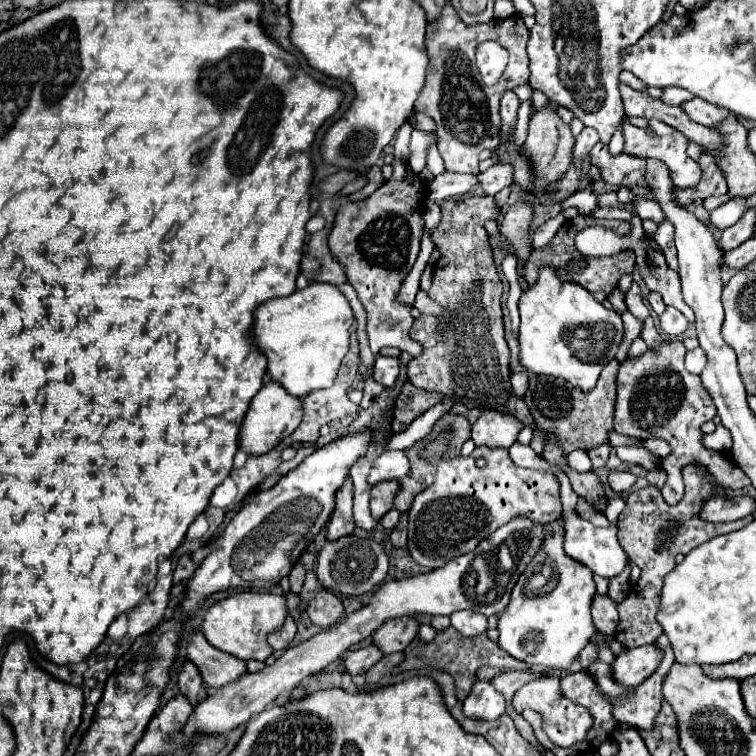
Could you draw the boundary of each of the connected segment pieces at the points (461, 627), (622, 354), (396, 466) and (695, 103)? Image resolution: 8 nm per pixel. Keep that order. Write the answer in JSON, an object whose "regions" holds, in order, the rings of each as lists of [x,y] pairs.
{"regions":[[[[469,609],[455,611],[453,615],[449,615],[449,619],[451,619],[451,627],[455,627],[465,637],[475,637],[487,631],[487,617]]],[[[629,311],[623,313],[623,325],[625,325],[625,331],[623,331],[623,341],[619,345],[619,351],[615,355],[615,359],[619,363],[623,363],[627,359],[627,353],[629,353],[629,347],[633,343],[633,339],[639,335],[641,327],[639,327],[639,319],[633,319],[633,315]]],[[[385,451],[381,453],[369,473],[369,485],[377,485],[381,481],[391,481],[391,479],[401,479],[409,473],[409,459],[405,457],[403,451]]],[[[697,97],[691,101],[685,101],[681,109],[689,115],[689,119],[693,119],[699,125],[707,125],[707,127],[711,127],[713,123],[721,123],[727,117],[727,111],[723,107],[705,103],[703,99],[697,99]]]]}

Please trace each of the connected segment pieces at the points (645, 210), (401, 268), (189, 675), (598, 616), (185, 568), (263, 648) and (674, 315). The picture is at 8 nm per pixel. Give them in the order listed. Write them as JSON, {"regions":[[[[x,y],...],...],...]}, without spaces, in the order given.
{"regions":[[[[637,197],[635,203],[633,203],[633,209],[635,209],[635,213],[637,213],[643,221],[649,219],[649,221],[653,221],[653,223],[659,225],[659,223],[666,220],[665,213],[661,211],[659,203],[657,203],[657,201],[651,201],[651,199]]],[[[395,159],[393,169],[393,177],[371,197],[357,203],[347,201],[339,207],[327,245],[331,255],[345,267],[347,281],[355,287],[359,301],[367,311],[367,337],[373,355],[377,355],[381,347],[399,347],[415,357],[423,351],[423,347],[409,339],[409,329],[413,325],[411,307],[401,305],[395,297],[401,281],[411,271],[419,255],[425,187],[405,161]]],[[[191,661],[183,663],[183,669],[179,673],[179,689],[181,689],[181,693],[185,693],[185,697],[189,699],[189,703],[193,707],[197,707],[197,701],[207,699],[207,695],[209,695],[209,691],[203,685],[201,673],[197,671],[197,667]]],[[[595,595],[591,603],[591,615],[599,633],[609,637],[615,635],[619,615],[617,615],[617,603],[609,595]]],[[[183,555],[179,558],[175,571],[173,572],[173,584],[188,581],[197,569],[190,555]]],[[[245,591],[245,593],[231,595],[207,609],[207,615],[203,621],[203,635],[213,647],[229,655],[235,655],[237,659],[267,661],[273,653],[273,649],[267,643],[267,635],[281,629],[285,619],[287,619],[285,595]]],[[[667,307],[663,311],[663,315],[659,317],[659,323],[661,323],[661,331],[671,337],[679,337],[687,329],[685,315],[681,311],[677,311],[675,307]]]]}

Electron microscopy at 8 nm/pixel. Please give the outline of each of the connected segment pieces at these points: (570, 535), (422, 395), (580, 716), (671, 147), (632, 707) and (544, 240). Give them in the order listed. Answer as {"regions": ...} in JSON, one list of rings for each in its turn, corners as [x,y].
{"regions":[[[[557,473],[557,477],[559,477],[559,483],[561,483],[561,503],[563,503],[563,521],[565,521],[565,541],[563,541],[565,553],[571,559],[575,559],[575,561],[583,563],[585,567],[589,567],[595,575],[601,575],[601,577],[607,577],[607,579],[619,575],[625,569],[625,565],[629,563],[627,553],[619,545],[617,538],[618,528],[615,525],[618,522],[618,516],[621,511],[625,509],[625,500],[621,496],[616,496],[609,500],[605,516],[613,525],[609,525],[609,527],[593,527],[589,521],[585,521],[579,515],[575,515],[577,495],[571,489],[571,483],[569,483],[567,475],[565,473]]],[[[409,381],[403,385],[401,393],[395,397],[393,405],[393,423],[391,423],[391,433],[401,433],[409,427],[413,419],[423,415],[429,407],[441,403],[443,395],[429,393],[423,389],[413,387]]],[[[541,677],[535,679],[527,685],[523,685],[515,695],[513,695],[513,709],[517,713],[525,711],[525,709],[533,709],[539,711],[543,715],[543,725],[545,725],[545,733],[549,735],[549,739],[559,745],[559,747],[571,747],[579,741],[585,739],[585,733],[591,729],[591,715],[585,707],[571,703],[569,699],[563,699],[561,689],[559,689],[559,679],[557,677]]],[[[651,119],[649,121],[649,129],[637,129],[635,125],[631,123],[623,123],[621,125],[621,131],[623,131],[623,139],[625,139],[625,147],[623,147],[623,153],[627,155],[635,155],[635,157],[641,157],[641,159],[659,159],[667,165],[669,169],[669,175],[671,175],[671,181],[675,187],[681,187],[681,189],[687,189],[687,187],[695,187],[701,179],[701,167],[697,161],[693,161],[685,151],[687,151],[687,137],[683,133],[679,133],[677,129],[661,123],[661,121],[655,121]]],[[[665,634],[655,641],[655,645],[663,651],[663,659],[661,659],[657,671],[649,679],[645,679],[645,683],[641,683],[633,693],[627,693],[621,699],[603,695],[613,705],[613,719],[621,725],[635,723],[635,727],[649,729],[649,727],[653,727],[653,721],[661,709],[661,701],[663,701],[661,685],[663,685],[667,671],[675,663],[675,657],[673,657],[669,639],[665,637]]],[[[559,213],[557,217],[551,217],[549,221],[545,221],[545,223],[533,233],[533,237],[531,237],[531,245],[533,245],[535,249],[545,247],[545,245],[553,239],[553,235],[557,233],[557,229],[559,229],[563,223],[565,223],[563,213]]]]}

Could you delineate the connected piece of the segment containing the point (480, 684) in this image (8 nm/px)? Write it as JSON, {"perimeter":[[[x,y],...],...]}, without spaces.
{"perimeter":[[[475,681],[471,695],[463,701],[463,713],[469,719],[497,721],[505,713],[505,699],[493,689],[491,681]]]}

